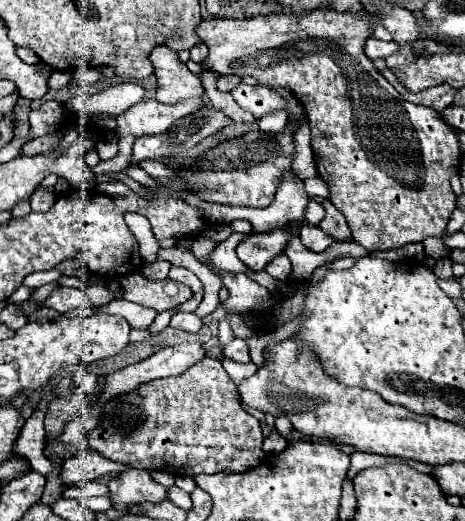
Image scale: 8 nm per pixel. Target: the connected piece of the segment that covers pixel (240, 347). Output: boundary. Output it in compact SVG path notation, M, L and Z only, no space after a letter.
M234 339L224 347L224 357L236 363L248 363L250 355L248 355L248 345L242 339Z

